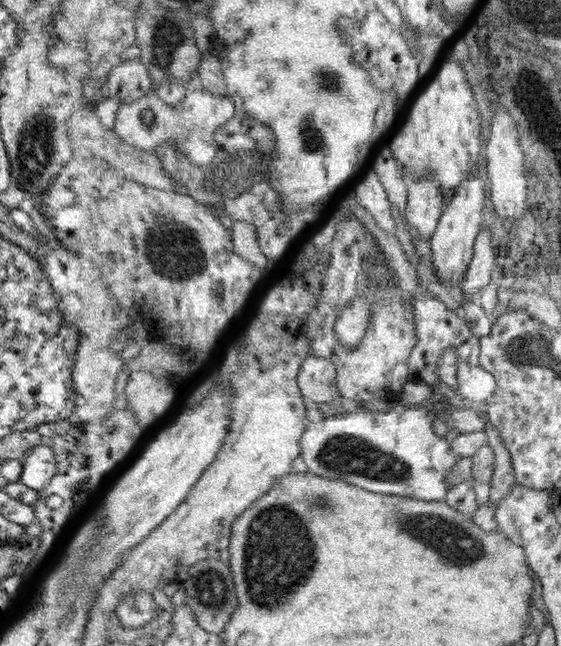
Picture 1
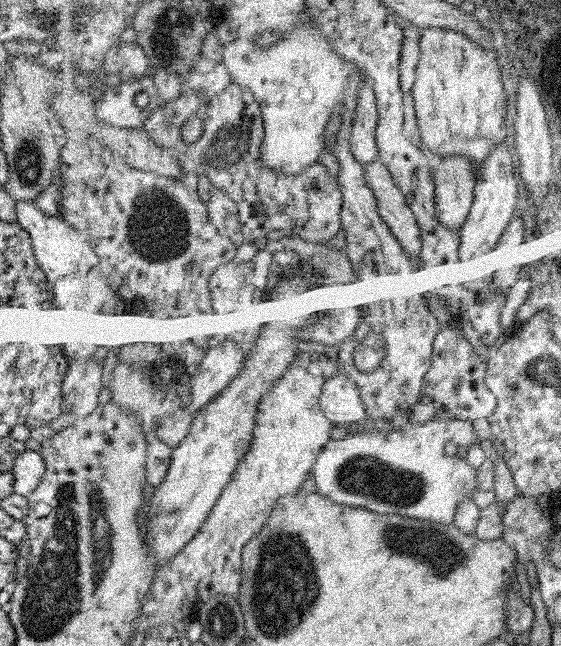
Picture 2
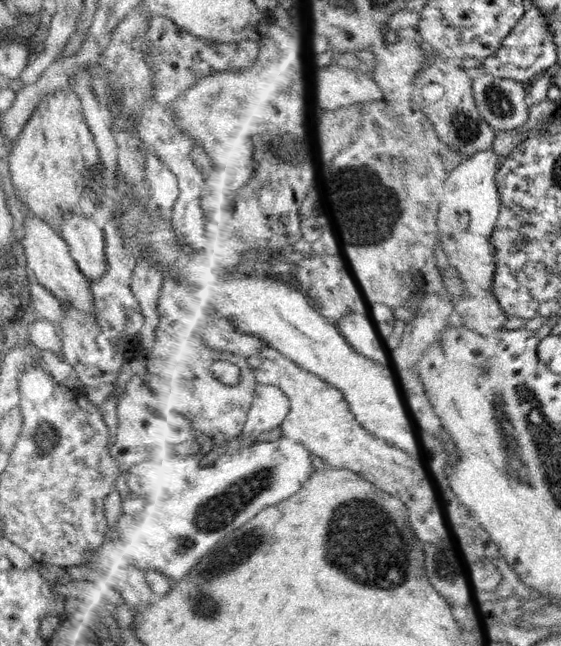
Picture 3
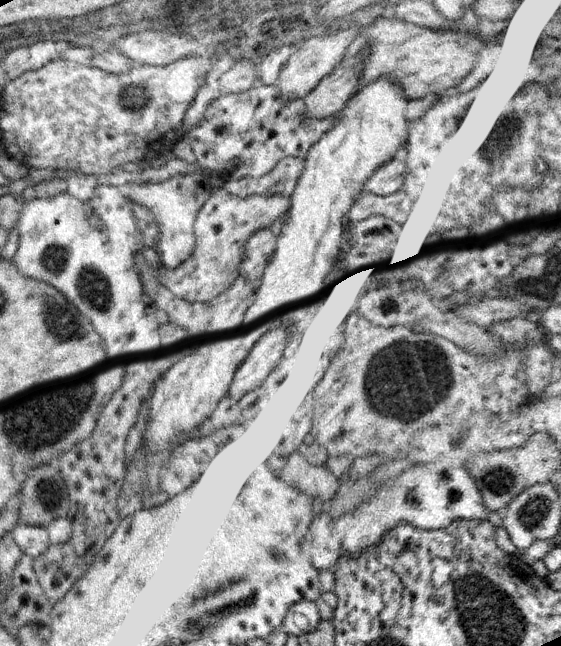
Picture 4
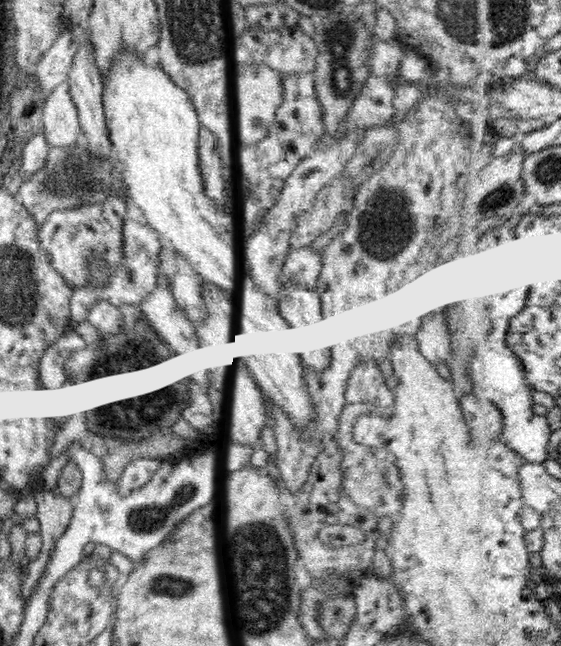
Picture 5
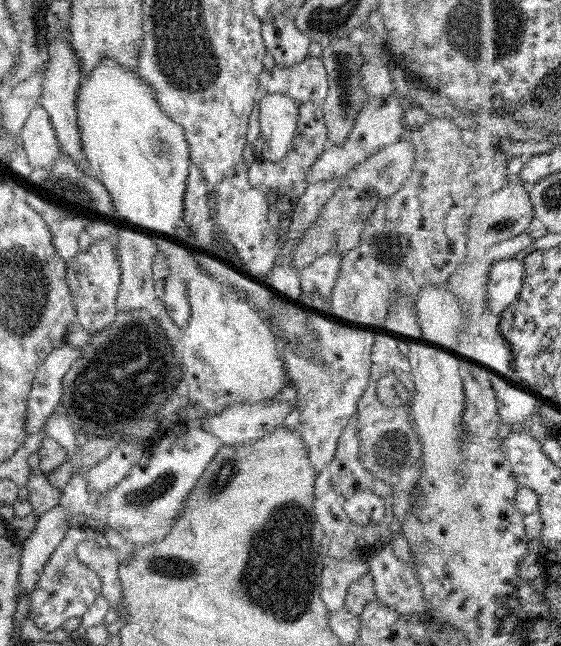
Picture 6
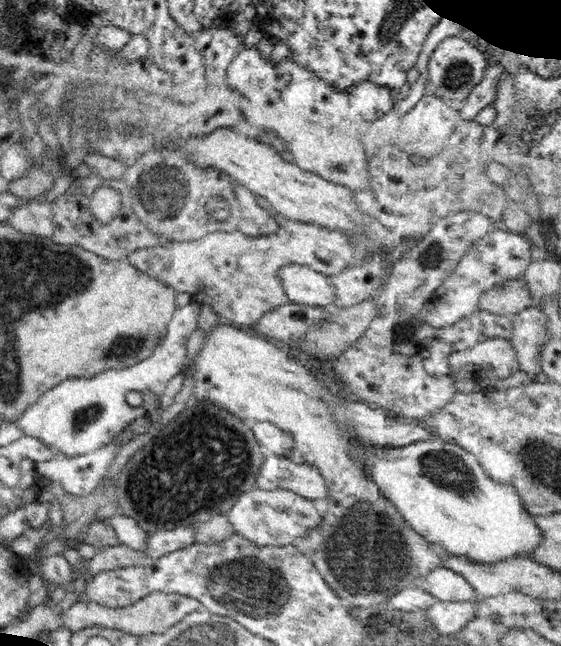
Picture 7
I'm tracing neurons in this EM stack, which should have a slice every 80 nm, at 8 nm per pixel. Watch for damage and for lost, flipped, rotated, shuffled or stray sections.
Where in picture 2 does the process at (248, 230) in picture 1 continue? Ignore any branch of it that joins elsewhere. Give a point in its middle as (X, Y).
(224, 213)

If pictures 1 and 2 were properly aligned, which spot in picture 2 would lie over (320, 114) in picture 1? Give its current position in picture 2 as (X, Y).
(301, 83)

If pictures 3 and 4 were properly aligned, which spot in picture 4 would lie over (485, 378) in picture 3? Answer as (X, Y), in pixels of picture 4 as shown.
(266, 556)

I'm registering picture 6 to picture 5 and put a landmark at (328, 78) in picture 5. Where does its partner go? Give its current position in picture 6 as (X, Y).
(337, 101)

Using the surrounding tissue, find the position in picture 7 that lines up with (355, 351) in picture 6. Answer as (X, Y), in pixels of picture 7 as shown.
(248, 251)

